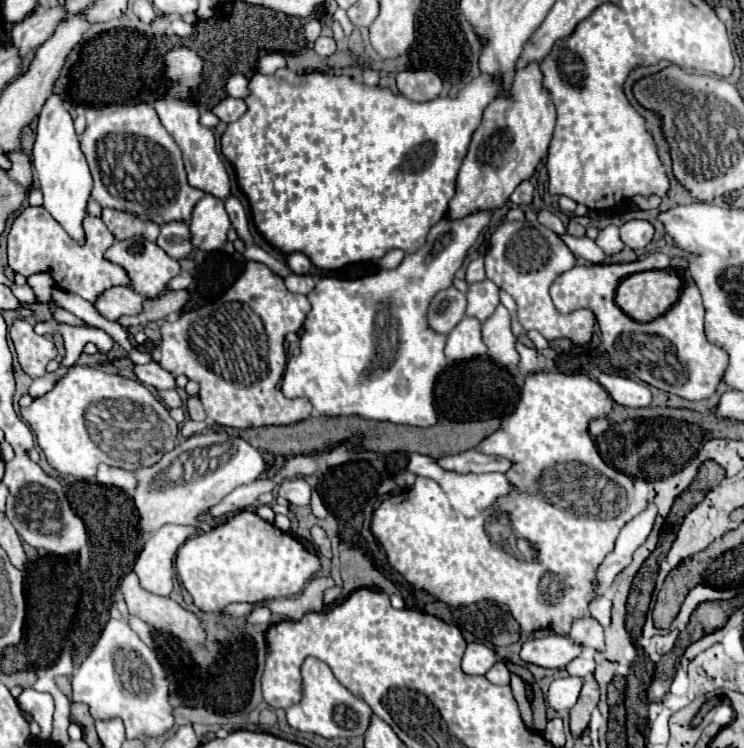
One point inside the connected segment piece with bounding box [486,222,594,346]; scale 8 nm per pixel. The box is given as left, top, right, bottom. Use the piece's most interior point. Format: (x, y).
(524, 259)

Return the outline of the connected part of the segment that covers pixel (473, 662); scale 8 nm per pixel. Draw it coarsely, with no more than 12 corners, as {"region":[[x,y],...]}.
{"region":[[480,642],[468,644],[462,670],[486,674],[496,662],[494,650]]}

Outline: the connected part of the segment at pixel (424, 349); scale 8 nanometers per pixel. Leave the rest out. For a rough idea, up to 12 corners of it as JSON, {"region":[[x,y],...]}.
{"region":[[490,210],[394,270],[320,278],[282,392],[314,416],[434,426],[434,294]]}

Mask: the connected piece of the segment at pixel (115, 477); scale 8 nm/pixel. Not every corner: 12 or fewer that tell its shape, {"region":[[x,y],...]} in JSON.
{"region":[[102,464],[98,482],[132,494],[138,486],[134,472]]}

